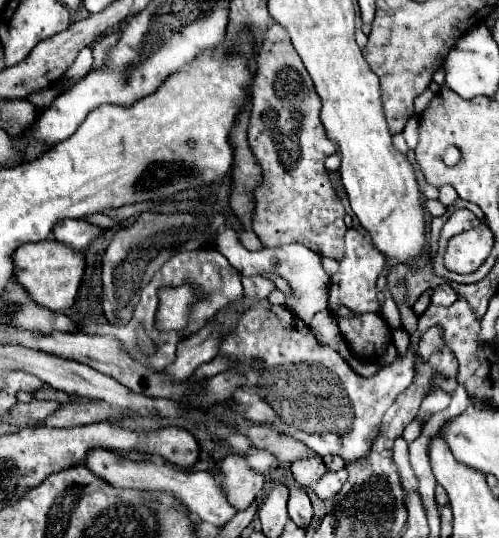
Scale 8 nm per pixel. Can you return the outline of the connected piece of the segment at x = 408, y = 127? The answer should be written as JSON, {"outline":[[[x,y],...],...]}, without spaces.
{"outline":[[[417,116],[407,118],[407,124],[403,128],[403,136],[405,136],[409,148],[413,150],[417,146],[417,138],[419,138],[419,120],[417,120]]]}

